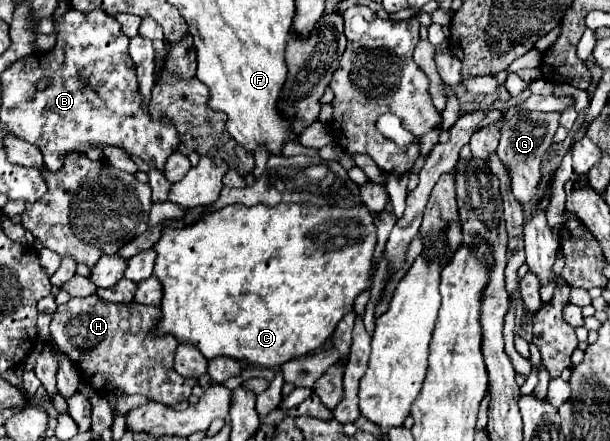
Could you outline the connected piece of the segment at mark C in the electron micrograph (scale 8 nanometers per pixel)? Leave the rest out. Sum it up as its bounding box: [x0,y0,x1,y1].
[154,204,376,368]

